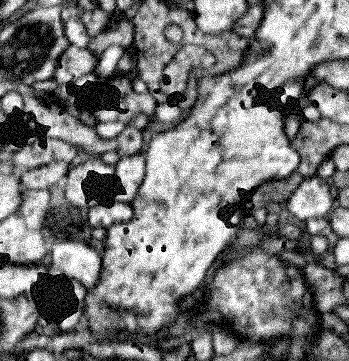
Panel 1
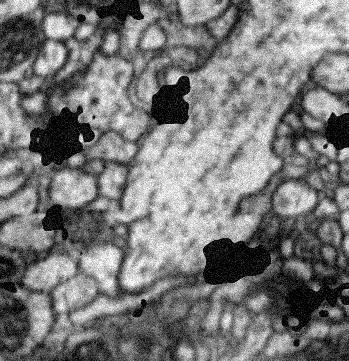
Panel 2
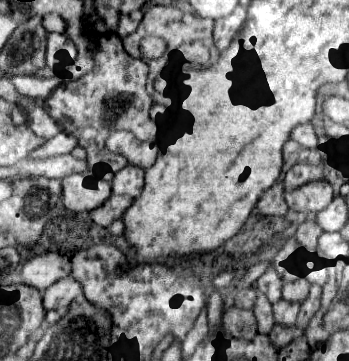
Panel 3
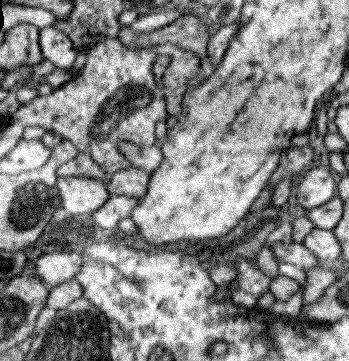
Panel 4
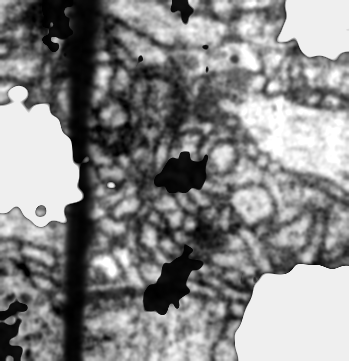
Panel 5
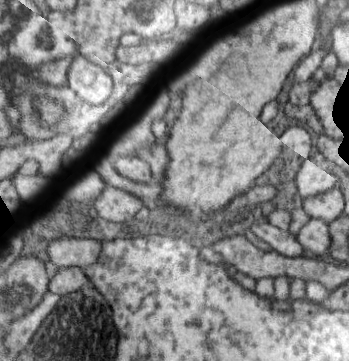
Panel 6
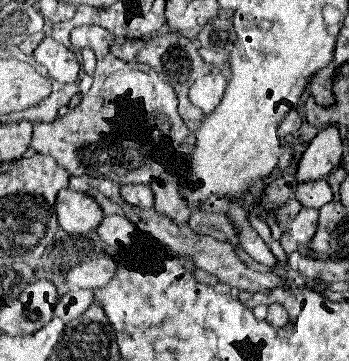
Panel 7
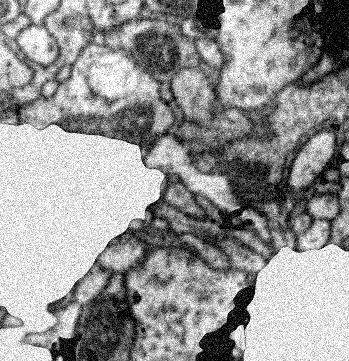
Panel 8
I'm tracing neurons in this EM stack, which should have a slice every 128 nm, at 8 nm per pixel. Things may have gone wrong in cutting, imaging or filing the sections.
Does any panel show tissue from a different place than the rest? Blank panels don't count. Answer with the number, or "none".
5

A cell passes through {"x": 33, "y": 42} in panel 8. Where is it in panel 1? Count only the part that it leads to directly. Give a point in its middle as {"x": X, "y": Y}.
{"x": 76, "y": 62}

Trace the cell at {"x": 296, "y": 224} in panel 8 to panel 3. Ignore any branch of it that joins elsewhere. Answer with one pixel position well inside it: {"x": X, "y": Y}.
{"x": 308, "y": 235}

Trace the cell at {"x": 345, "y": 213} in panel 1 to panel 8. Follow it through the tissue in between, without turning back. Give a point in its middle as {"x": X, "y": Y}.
{"x": 320, "y": 207}

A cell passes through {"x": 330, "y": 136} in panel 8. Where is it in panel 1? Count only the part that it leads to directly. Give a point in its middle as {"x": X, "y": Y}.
{"x": 313, "y": 200}

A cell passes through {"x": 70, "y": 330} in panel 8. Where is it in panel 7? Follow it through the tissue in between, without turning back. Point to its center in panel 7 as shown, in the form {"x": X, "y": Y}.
{"x": 15, "y": 359}

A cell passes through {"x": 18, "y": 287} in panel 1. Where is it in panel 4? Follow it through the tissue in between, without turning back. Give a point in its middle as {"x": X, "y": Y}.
{"x": 52, "y": 269}

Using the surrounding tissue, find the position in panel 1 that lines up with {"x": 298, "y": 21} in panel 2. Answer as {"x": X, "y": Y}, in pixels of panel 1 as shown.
{"x": 312, "y": 21}

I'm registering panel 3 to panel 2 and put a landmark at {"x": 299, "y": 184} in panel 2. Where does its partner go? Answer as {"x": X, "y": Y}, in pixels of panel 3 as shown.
{"x": 313, "y": 184}

